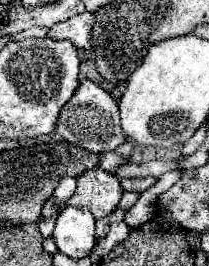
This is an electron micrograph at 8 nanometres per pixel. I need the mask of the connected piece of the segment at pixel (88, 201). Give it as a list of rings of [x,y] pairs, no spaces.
[[[99,167],[85,171],[77,177],[77,191],[67,203],[61,203],[61,207],[65,205],[89,207],[95,219],[103,219],[117,209],[121,195],[123,189],[119,185],[119,179]]]

